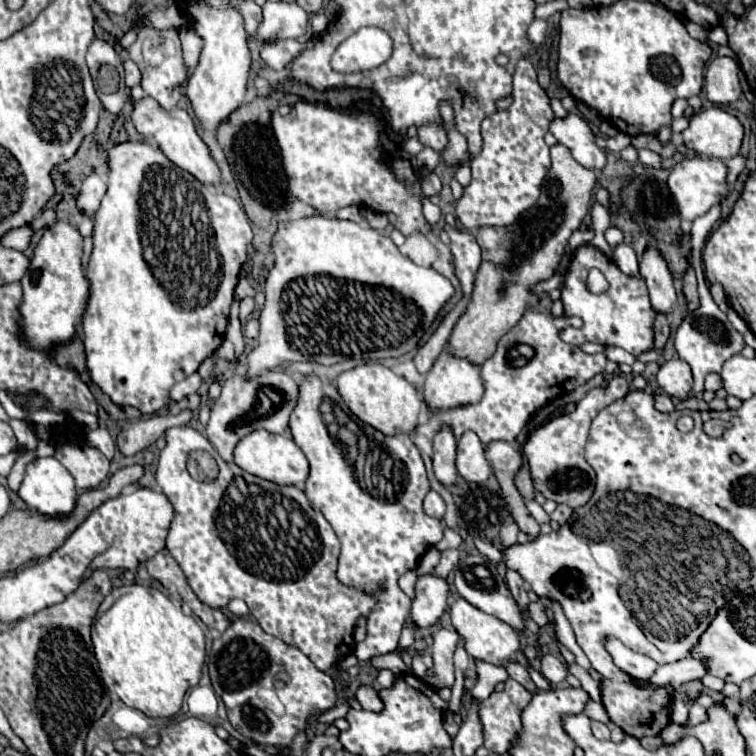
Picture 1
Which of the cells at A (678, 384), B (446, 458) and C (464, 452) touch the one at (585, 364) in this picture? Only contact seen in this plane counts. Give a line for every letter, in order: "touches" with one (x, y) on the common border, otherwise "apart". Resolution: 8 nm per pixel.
A: apart
B: touches (451, 430)
C: touches (475, 433)

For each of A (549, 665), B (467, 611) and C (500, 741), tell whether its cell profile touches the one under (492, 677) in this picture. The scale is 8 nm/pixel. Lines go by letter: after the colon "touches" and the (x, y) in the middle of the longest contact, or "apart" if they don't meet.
A: apart
B: touches (487, 661)
C: touches (489, 696)

